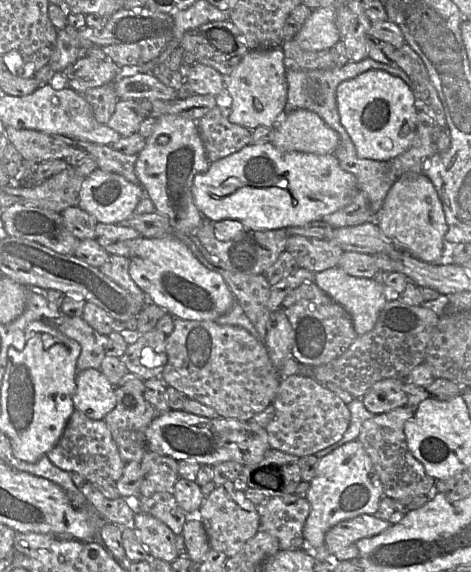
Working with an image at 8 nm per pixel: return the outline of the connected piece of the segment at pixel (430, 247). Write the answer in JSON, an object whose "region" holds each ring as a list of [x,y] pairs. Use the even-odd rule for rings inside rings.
{"region":[[[406,173],[399,177],[386,196],[376,224],[400,250],[412,257],[431,264],[445,263],[448,246],[444,237],[448,227],[443,205],[425,175]]]}

